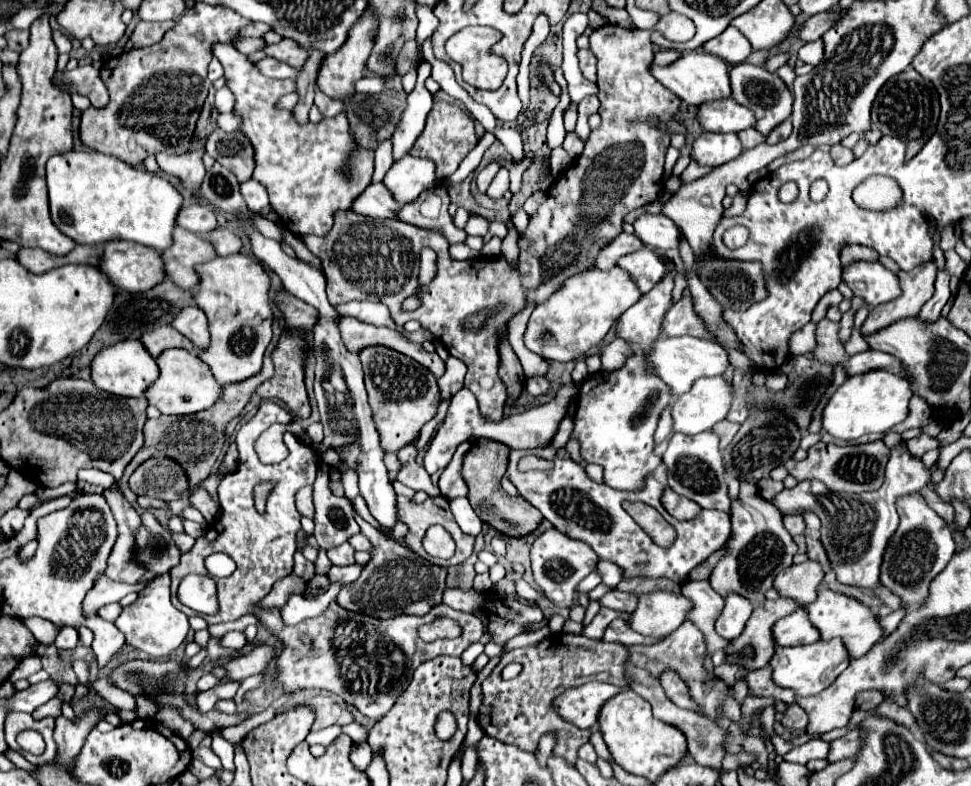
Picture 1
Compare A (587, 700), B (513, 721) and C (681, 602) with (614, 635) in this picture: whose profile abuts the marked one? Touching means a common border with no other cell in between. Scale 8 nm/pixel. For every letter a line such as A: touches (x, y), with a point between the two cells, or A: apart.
A: apart
B: touches (615, 641)
C: touches (642, 634)

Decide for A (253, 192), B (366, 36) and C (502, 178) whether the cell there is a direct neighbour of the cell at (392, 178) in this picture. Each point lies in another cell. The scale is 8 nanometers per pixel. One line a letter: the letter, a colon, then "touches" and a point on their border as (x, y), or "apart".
A: apart
B: apart
C: apart

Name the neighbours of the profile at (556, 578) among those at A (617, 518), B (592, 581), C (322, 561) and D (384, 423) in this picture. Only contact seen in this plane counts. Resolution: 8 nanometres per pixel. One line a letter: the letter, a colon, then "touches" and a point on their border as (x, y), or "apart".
A: touches (578, 539)
B: touches (583, 578)
C: apart
D: apart

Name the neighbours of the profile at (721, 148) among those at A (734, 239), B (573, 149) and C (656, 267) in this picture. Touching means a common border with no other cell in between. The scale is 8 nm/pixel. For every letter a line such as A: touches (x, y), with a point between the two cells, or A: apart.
A: apart
B: apart
C: apart

